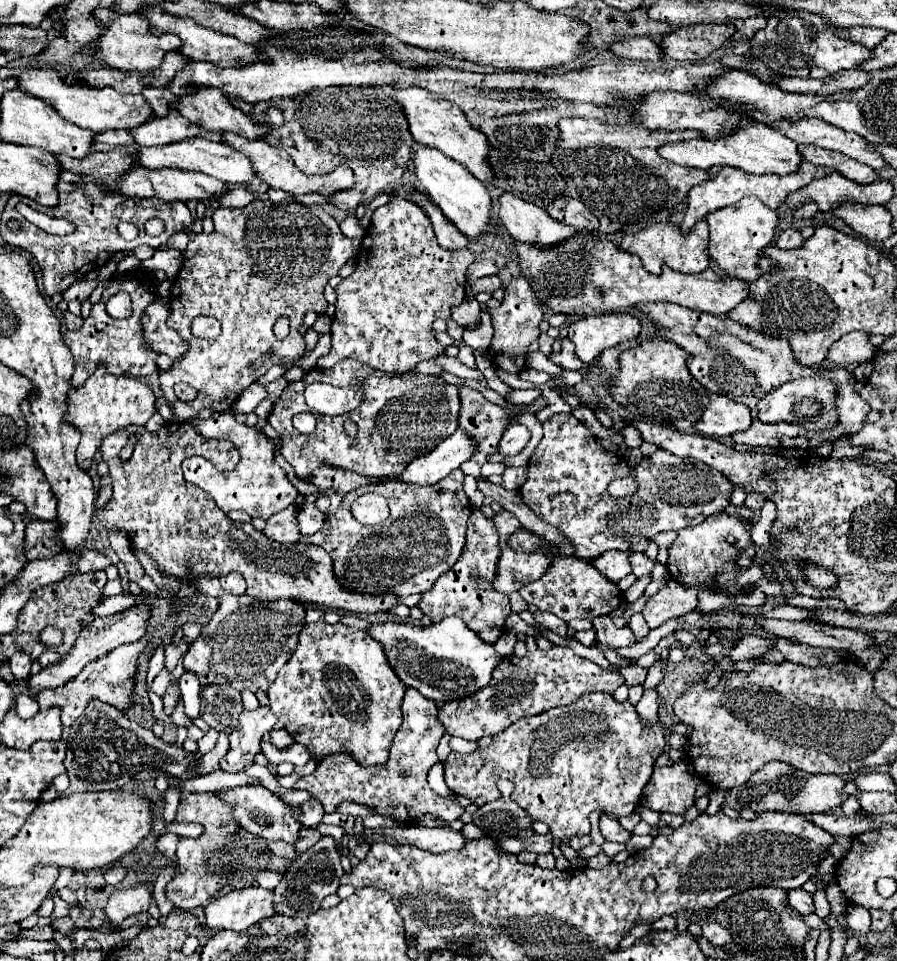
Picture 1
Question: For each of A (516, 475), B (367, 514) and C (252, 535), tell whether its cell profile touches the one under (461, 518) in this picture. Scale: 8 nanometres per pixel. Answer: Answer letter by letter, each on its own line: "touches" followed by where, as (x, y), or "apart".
A: apart
B: touches (377, 522)
C: touches (339, 578)

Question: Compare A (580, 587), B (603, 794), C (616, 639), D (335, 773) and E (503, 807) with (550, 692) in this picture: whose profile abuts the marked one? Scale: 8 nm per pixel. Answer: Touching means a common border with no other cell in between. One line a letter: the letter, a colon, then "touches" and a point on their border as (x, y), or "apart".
A: apart
B: touches (552, 708)
C: apart
D: touches (439, 718)
E: apart

